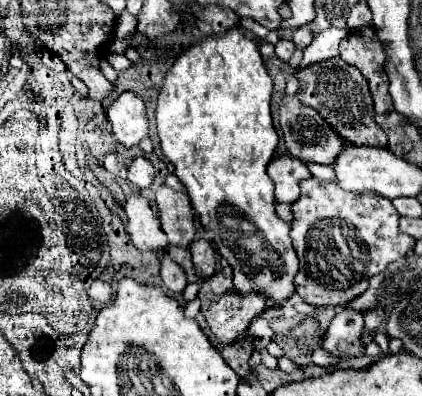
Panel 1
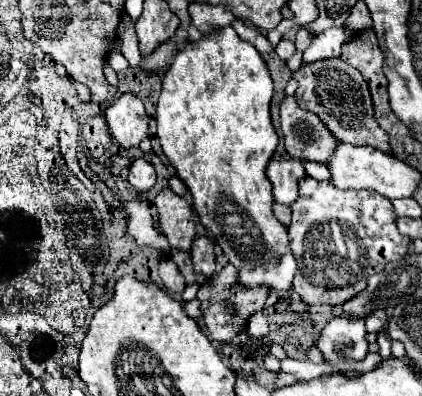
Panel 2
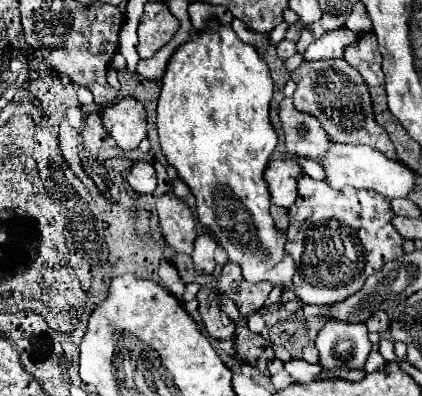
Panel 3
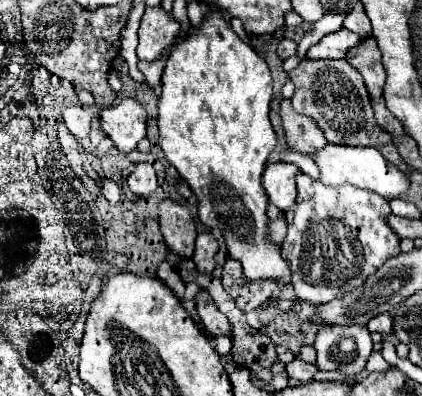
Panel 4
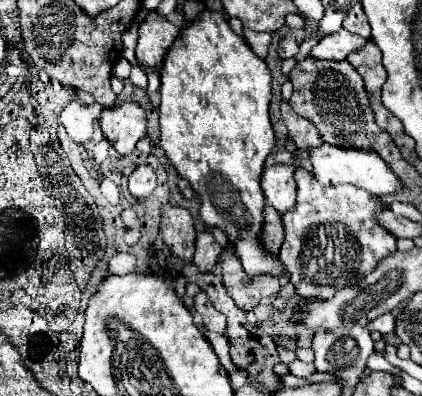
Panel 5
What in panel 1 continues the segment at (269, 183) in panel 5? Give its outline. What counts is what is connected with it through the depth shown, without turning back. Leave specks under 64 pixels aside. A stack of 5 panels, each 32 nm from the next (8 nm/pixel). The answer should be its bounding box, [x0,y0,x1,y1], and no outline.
[268,156,310,204]

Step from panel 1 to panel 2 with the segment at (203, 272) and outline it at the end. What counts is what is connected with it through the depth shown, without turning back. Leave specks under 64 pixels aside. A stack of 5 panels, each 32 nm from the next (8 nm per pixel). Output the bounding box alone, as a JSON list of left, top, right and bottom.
[192,236,214,276]

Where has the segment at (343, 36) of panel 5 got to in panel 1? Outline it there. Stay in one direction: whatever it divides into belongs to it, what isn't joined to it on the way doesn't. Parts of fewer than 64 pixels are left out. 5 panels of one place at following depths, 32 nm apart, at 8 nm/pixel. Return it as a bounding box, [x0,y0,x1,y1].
[300,28,350,68]

